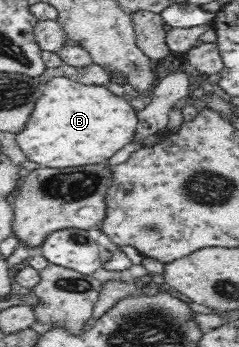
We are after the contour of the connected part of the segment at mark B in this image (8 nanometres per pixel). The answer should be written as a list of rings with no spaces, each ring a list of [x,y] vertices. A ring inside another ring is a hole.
[[[56,77],[43,86],[42,98],[16,135],[27,160],[42,167],[68,168],[104,162],[135,140],[137,112],[129,99],[113,94],[105,85],[85,85],[74,78]]]

